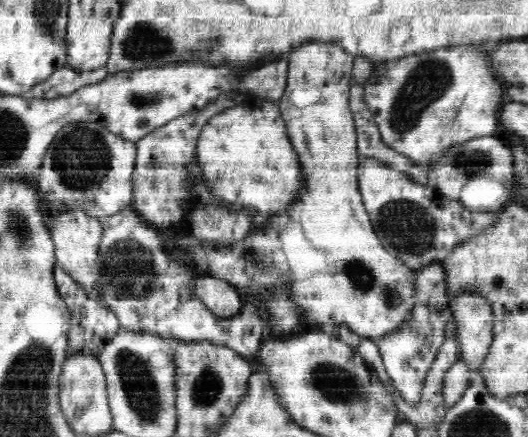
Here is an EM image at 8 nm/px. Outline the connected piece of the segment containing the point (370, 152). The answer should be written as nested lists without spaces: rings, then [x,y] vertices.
[[[361,84],[350,88],[349,108],[354,116],[357,129],[357,152],[361,158],[375,158],[384,165],[407,173],[413,181],[422,185],[432,183],[432,176],[427,169],[413,163],[407,156],[397,153],[383,142],[373,113],[369,110]]]

